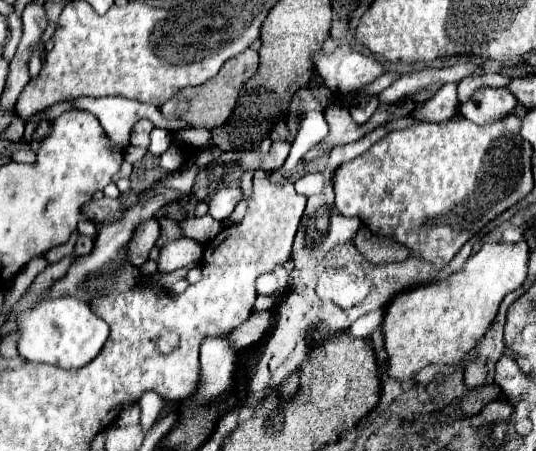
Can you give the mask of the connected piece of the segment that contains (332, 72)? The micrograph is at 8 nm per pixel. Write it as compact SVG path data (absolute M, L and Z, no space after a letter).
M349 45L337 47L331 55L317 51L313 63L325 85L337 95L357 93L367 83L383 75L383 65L379 61L355 53Z

